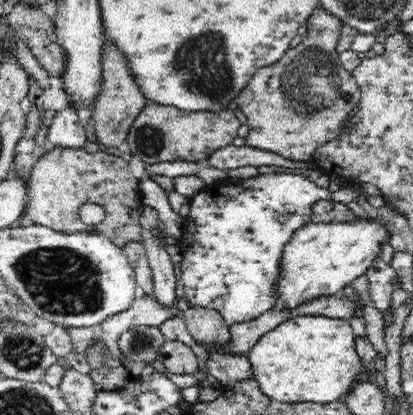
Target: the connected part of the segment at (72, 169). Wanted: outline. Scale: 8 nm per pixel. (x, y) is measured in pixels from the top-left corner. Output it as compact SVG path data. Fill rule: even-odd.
M54 146L53 150L44 154L38 162L35 163L31 175L27 180L27 205L25 212L30 216L33 225L41 225L55 232L64 234L78 233L79 231L94 231L105 235L116 246L122 248L130 241L142 242L143 229L139 223L140 214L142 214L142 203L139 197L139 190L136 179L129 170L129 163L118 156L110 156L98 150L95 154L89 154L84 146L80 149L60 149L60 146ZM94 202L104 208L104 220L96 226L88 226L78 218L78 212L84 204Z

